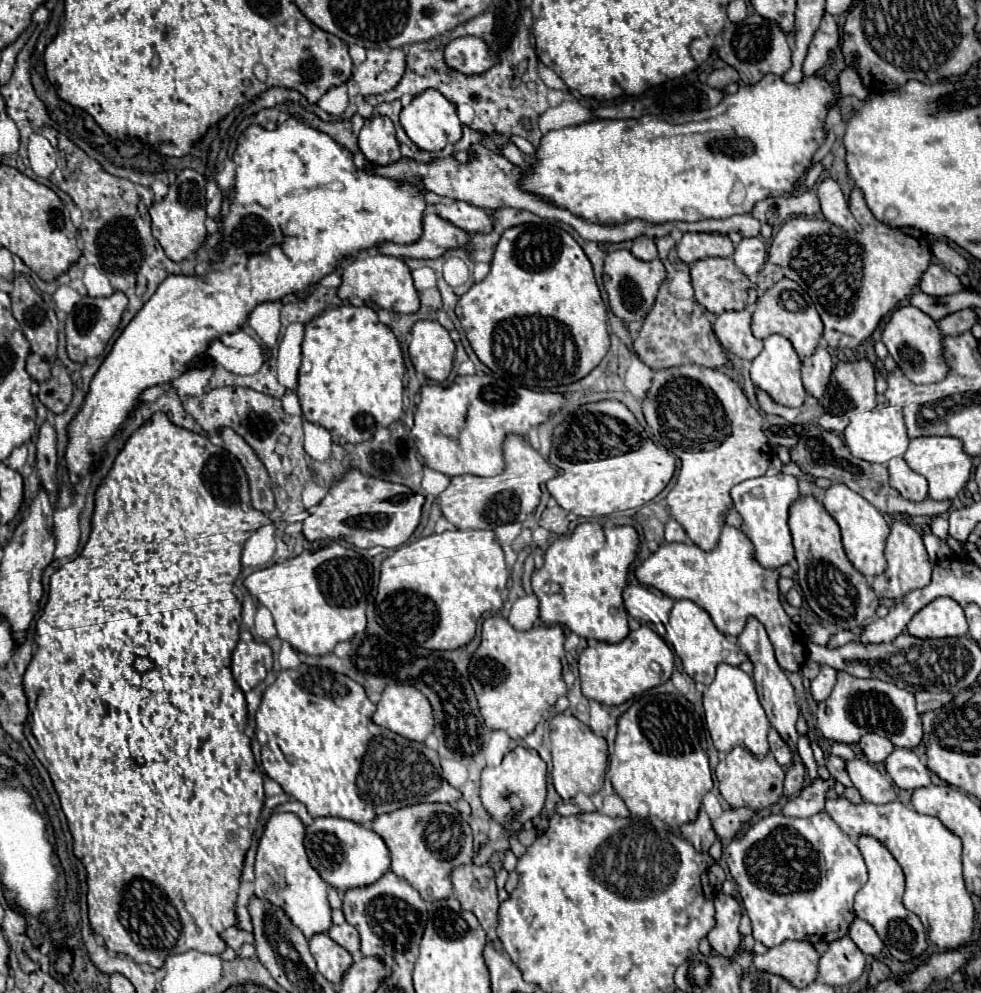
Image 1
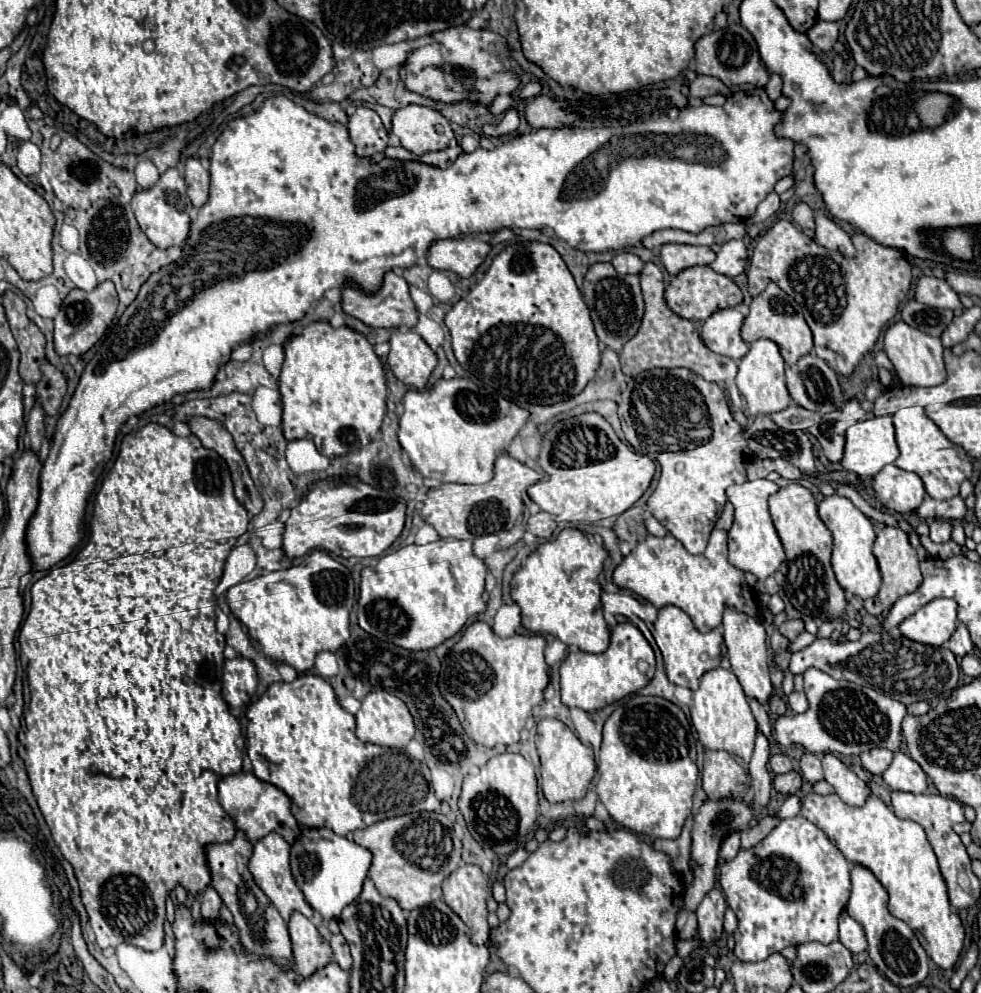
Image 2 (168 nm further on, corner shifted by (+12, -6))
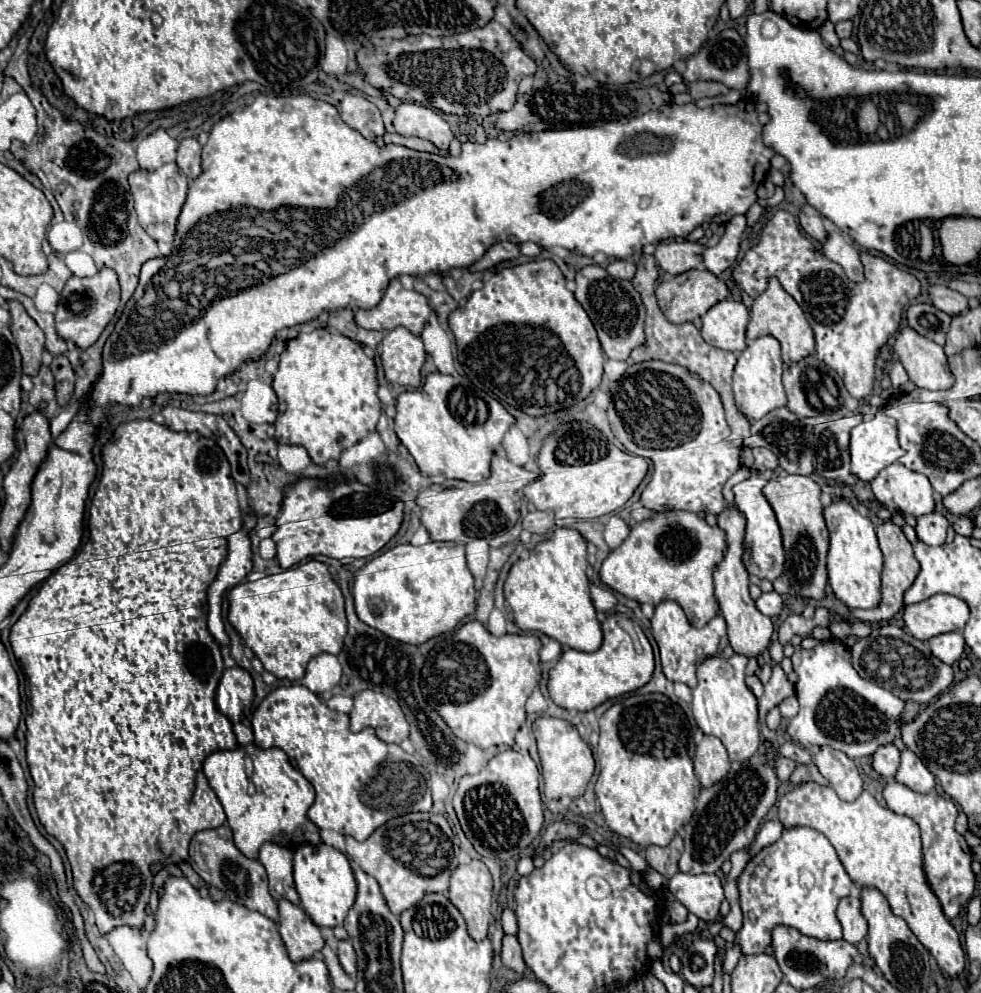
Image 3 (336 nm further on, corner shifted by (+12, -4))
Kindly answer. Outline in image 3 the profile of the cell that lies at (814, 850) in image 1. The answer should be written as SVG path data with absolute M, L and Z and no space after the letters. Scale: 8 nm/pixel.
M792 827L784 829L782 837L764 847L760 853L756 853L744 871L738 877L738 891L740 891L740 907L744 915L744 925L736 933L736 945L740 945L742 955L758 955L764 953L764 949L772 943L772 929L776 925L788 925L804 933L806 937L822 939L822 941L832 941L842 937L842 927L840 921L836 919L836 907L842 897L850 895L852 891L852 879L848 877L844 865L836 857L834 847L830 845L828 837L824 837L820 831L812 827Z

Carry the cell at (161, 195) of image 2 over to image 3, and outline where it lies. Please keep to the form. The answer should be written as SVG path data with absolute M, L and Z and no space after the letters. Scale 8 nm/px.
M176 163L162 165L156 171L136 171L130 175L130 193L134 197L134 207L138 213L138 223L154 241L170 243L176 235L176 221L180 209L184 207L188 193L188 179L180 173Z

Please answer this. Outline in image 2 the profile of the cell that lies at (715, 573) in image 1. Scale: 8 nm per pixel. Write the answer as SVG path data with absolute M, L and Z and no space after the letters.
M714 529L706 551L702 555L690 555L682 543L674 535L654 537L648 535L642 539L630 555L622 559L622 563L612 573L612 583L630 589L656 609L666 605L676 605L690 615L694 627L702 633L706 629L714 629L722 623L724 605L732 605L738 611L744 611L752 617L758 617L758 603L754 591L746 585L744 573L726 561L728 555L728 533Z

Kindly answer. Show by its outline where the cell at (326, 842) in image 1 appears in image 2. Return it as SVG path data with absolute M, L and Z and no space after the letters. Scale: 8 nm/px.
M308 829L298 837L290 851L292 877L308 905L318 911L326 921L338 919L342 909L350 905L362 891L362 883L368 875L372 853L346 837L332 833L330 829Z

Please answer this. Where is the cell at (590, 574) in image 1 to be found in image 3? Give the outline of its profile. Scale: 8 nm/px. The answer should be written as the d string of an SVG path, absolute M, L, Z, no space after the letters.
M556 529L552 537L538 543L526 559L512 565L504 583L504 597L522 631L540 631L578 651L600 649L602 627L590 599L586 555L586 539L576 529Z

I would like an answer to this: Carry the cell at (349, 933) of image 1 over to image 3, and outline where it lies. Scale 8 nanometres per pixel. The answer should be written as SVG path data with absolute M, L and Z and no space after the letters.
M348 939L338 941L338 959L340 959L342 969L350 977L354 977L354 973L356 973L356 953L354 953L354 947L352 947L352 943Z

